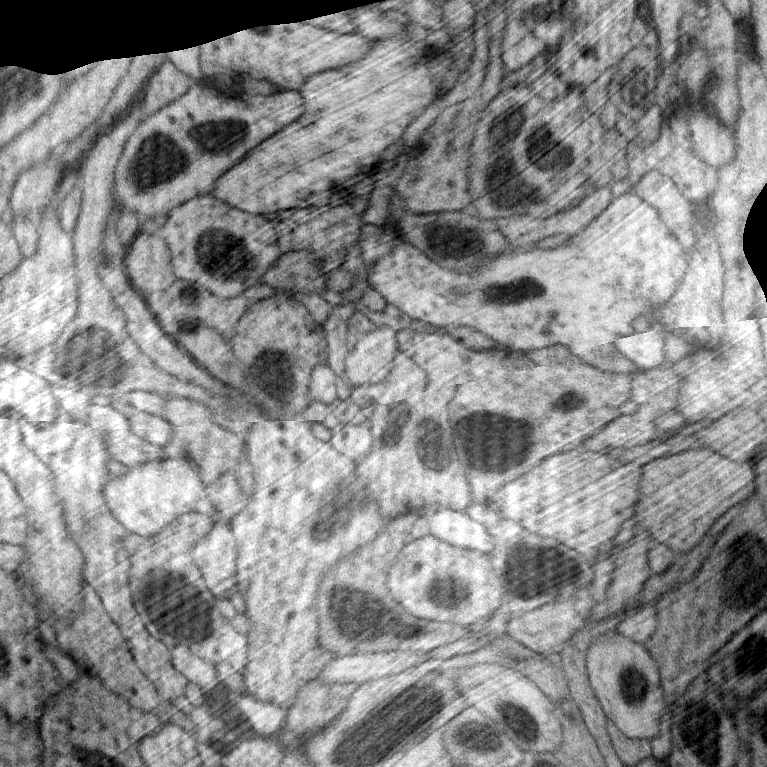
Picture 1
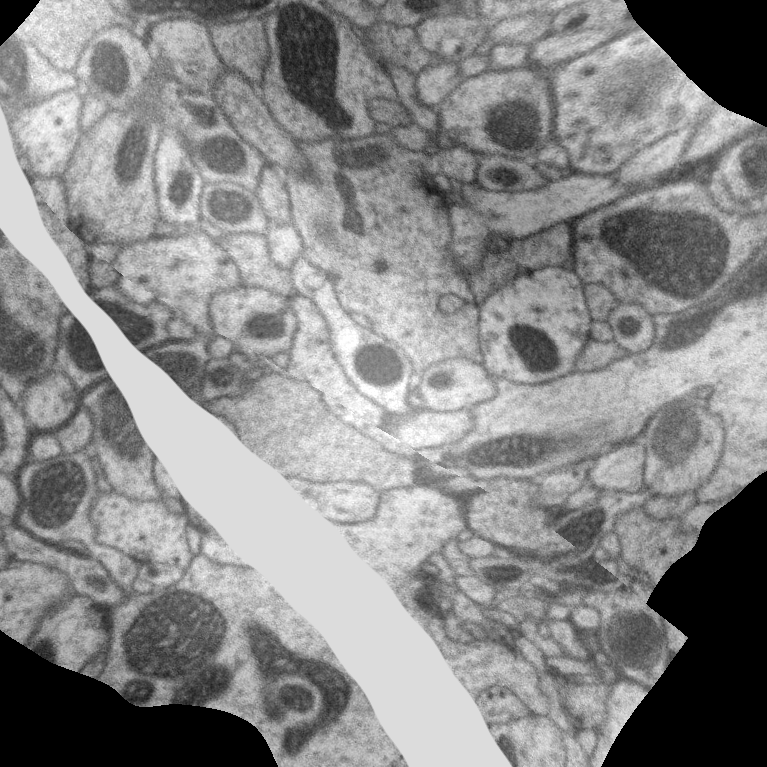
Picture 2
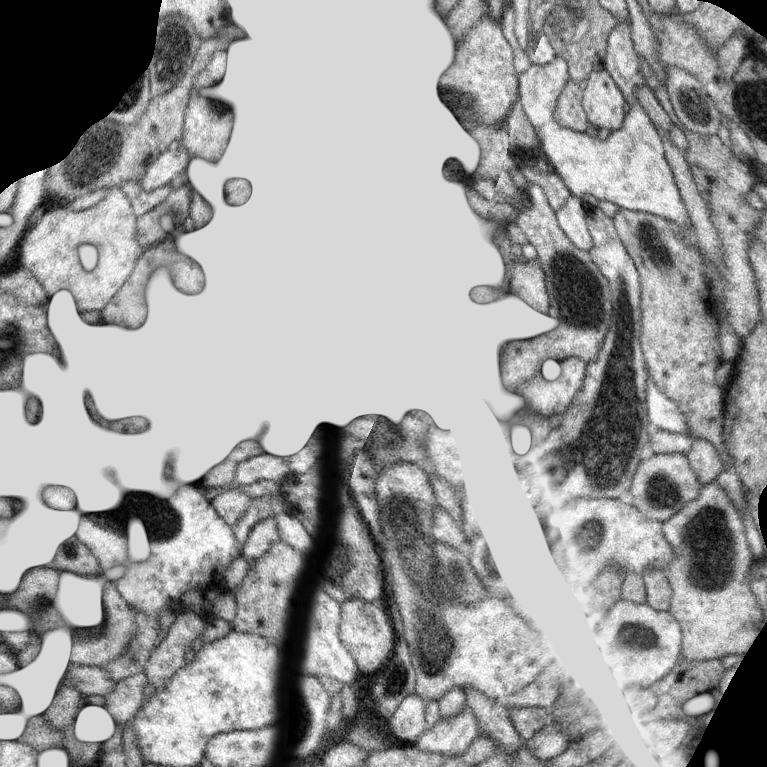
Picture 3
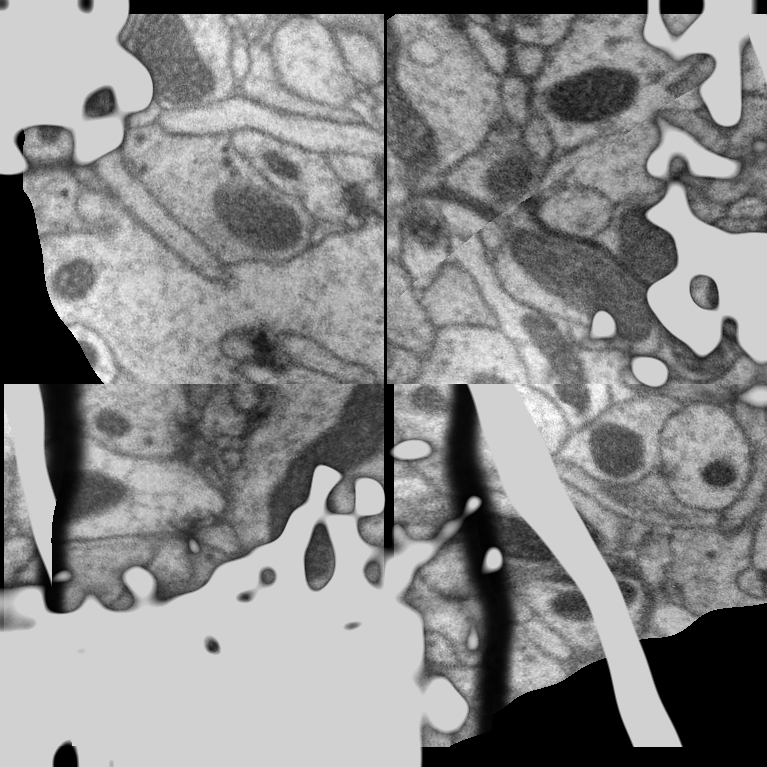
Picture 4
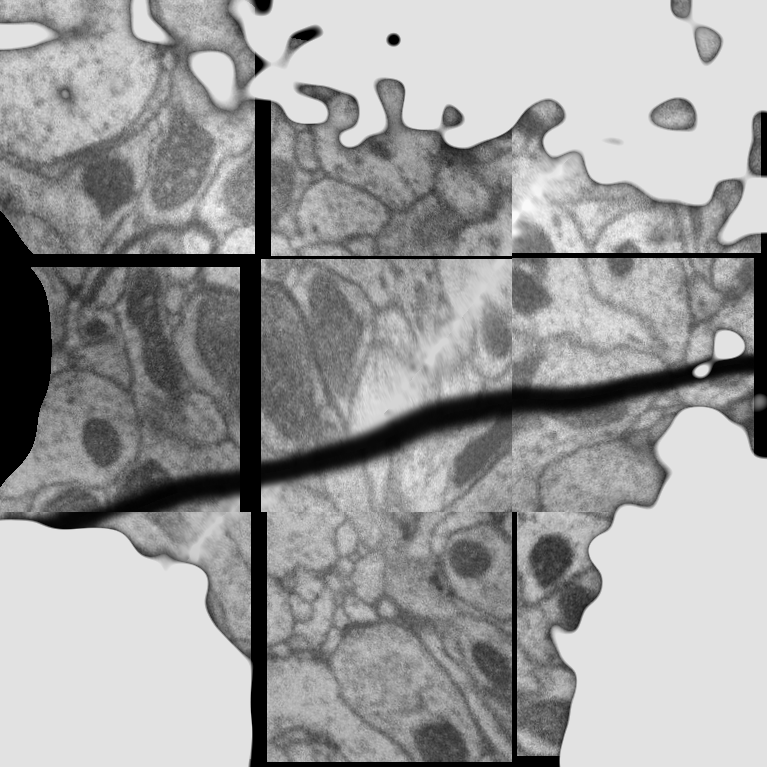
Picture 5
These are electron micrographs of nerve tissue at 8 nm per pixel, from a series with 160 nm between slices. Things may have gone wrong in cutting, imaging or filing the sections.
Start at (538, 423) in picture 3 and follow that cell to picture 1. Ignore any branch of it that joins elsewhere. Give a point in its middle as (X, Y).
(130, 449)

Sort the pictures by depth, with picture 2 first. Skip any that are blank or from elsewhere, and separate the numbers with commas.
2, 5, 4, 3, 1

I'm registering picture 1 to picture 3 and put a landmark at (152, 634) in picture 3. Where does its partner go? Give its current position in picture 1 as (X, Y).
(417, 173)

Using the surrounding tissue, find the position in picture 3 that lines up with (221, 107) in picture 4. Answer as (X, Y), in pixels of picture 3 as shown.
(619, 356)

